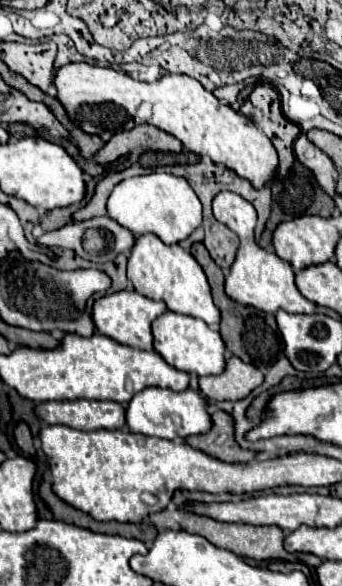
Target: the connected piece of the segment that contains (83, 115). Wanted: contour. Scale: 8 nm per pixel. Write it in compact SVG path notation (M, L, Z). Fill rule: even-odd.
M70 62L56 70L56 98L68 118L88 134L108 140L112 134L132 130L138 124L152 124L176 136L186 150L210 156L212 162L224 164L240 178L246 178L256 190L264 188L278 170L278 154L270 138L256 128L244 114L224 106L216 96L186 74L168 74L156 82L136 82L128 74L86 62Z

